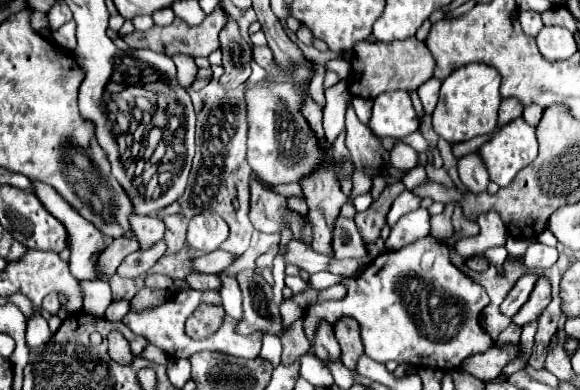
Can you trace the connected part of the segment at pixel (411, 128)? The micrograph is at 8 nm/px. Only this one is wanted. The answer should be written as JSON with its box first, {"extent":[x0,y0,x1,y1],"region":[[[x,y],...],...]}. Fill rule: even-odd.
{"extent":[368,91,420,141],"region":[[[392,91],[382,93],[374,99],[368,125],[378,137],[390,137],[400,141],[414,133],[420,123],[414,113],[410,95],[406,91]]]}

